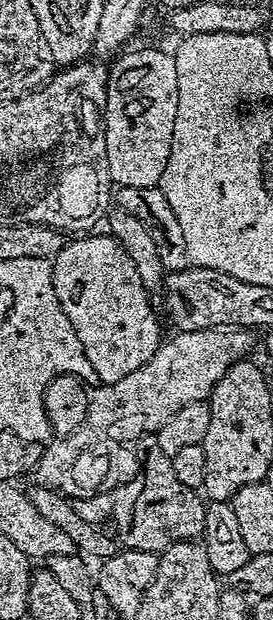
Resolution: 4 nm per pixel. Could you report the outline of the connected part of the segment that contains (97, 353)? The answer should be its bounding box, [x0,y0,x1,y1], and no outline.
[52,235,163,385]

